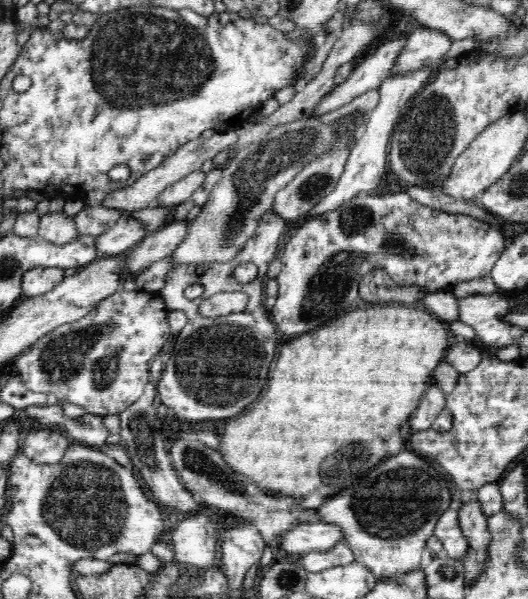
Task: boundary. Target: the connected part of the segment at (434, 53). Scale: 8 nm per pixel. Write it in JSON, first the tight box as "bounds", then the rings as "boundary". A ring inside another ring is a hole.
{"bounds":[391,20,450,75],"boundary":[[[415,20],[401,21],[399,26],[409,30],[408,40],[395,60],[395,66],[391,75],[398,75],[417,69],[425,70],[426,74],[433,72],[444,54],[449,52],[450,37],[443,32],[433,30],[421,24],[415,24]]]}

